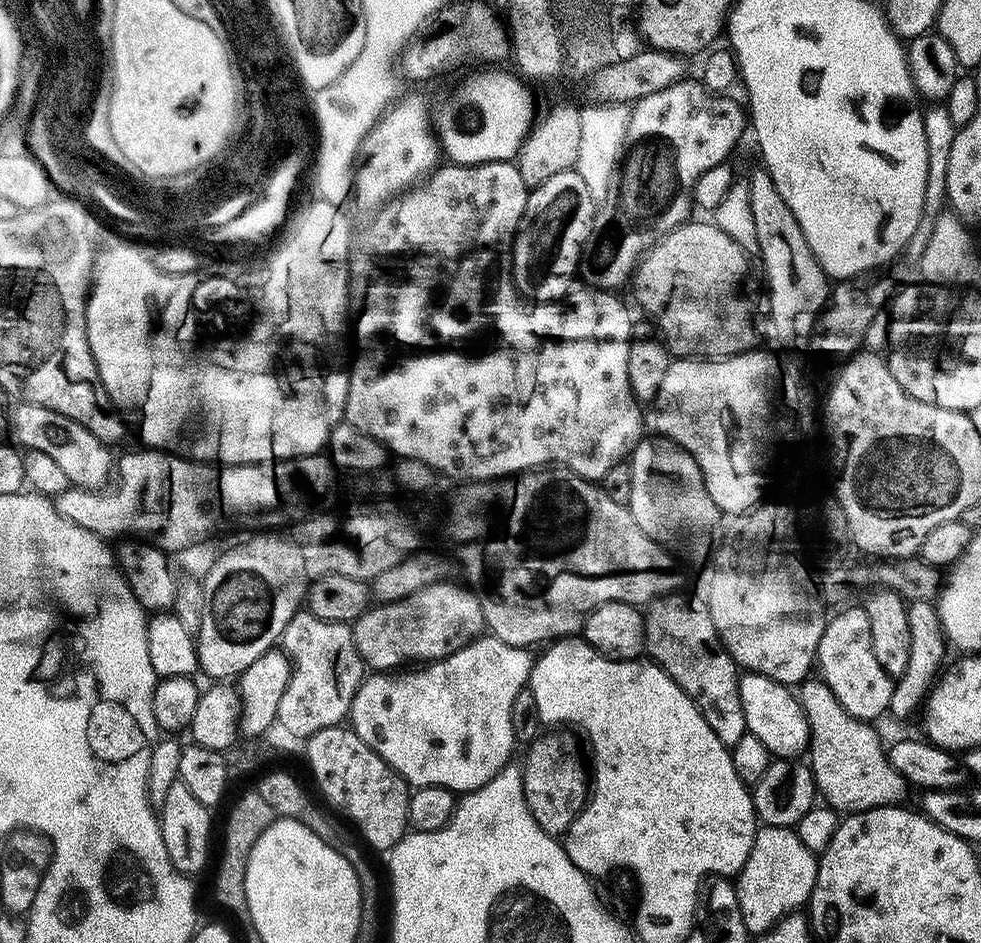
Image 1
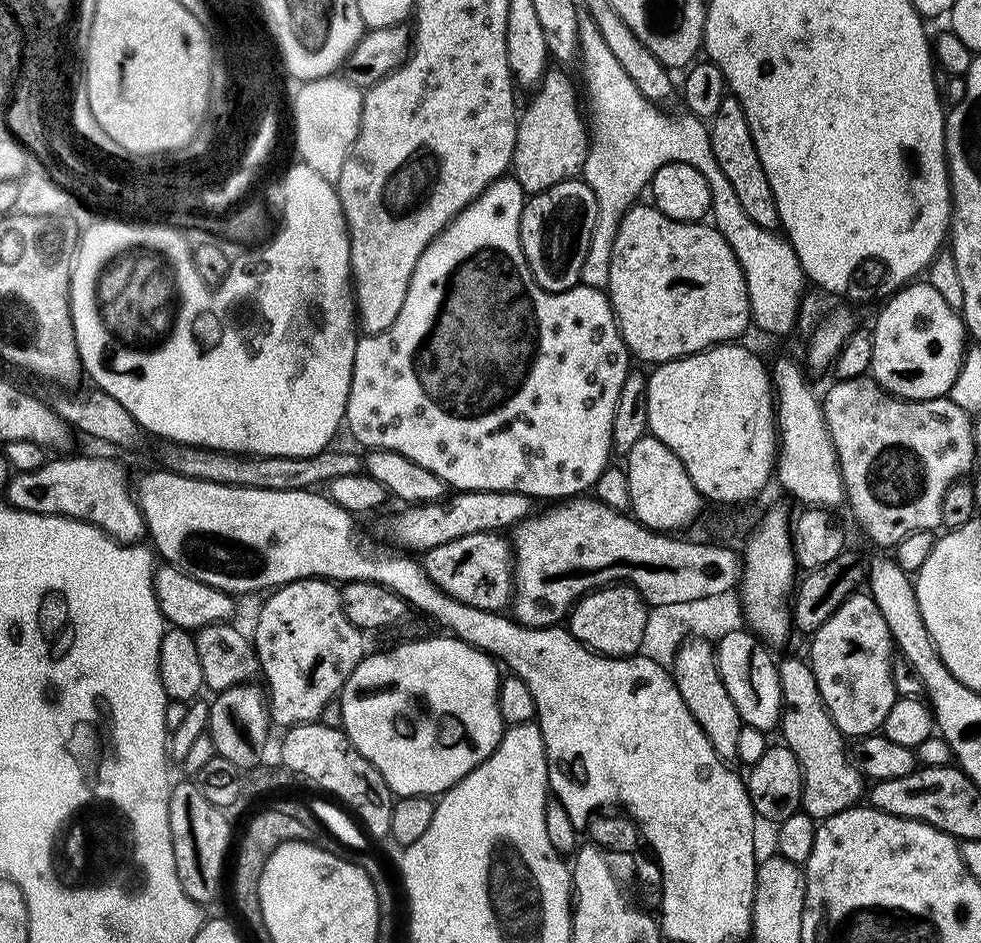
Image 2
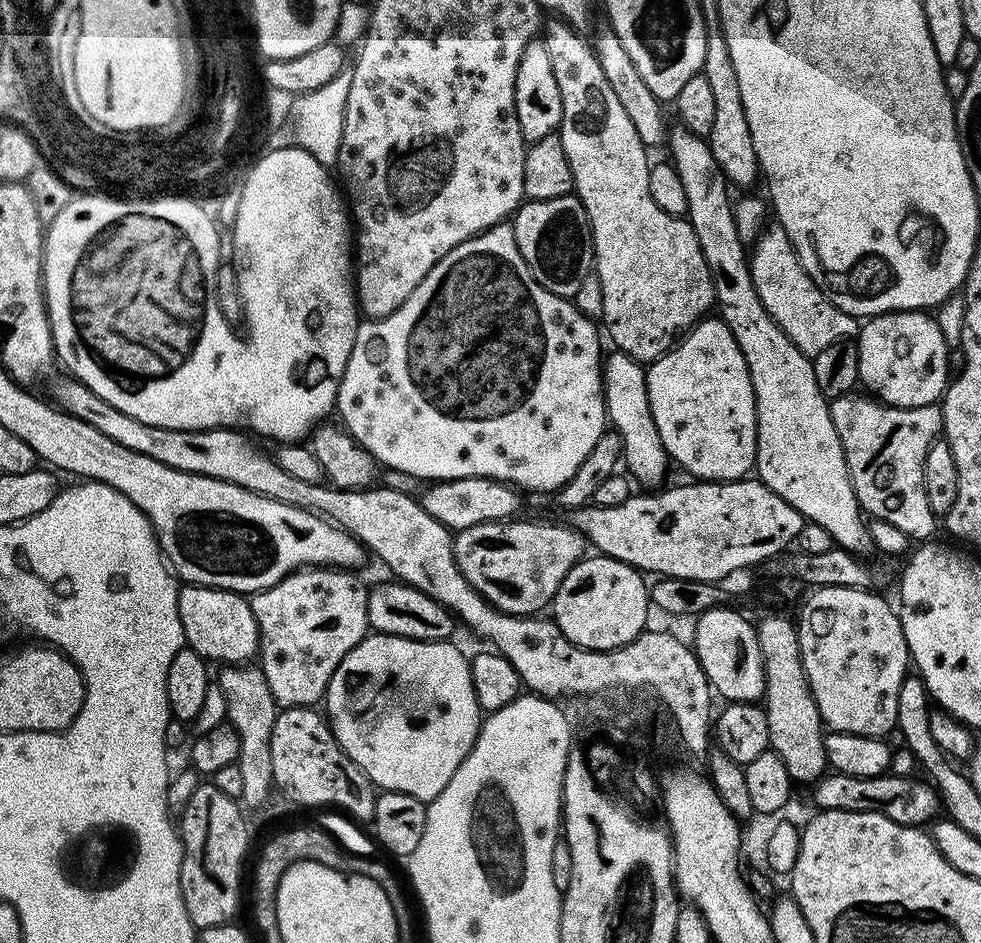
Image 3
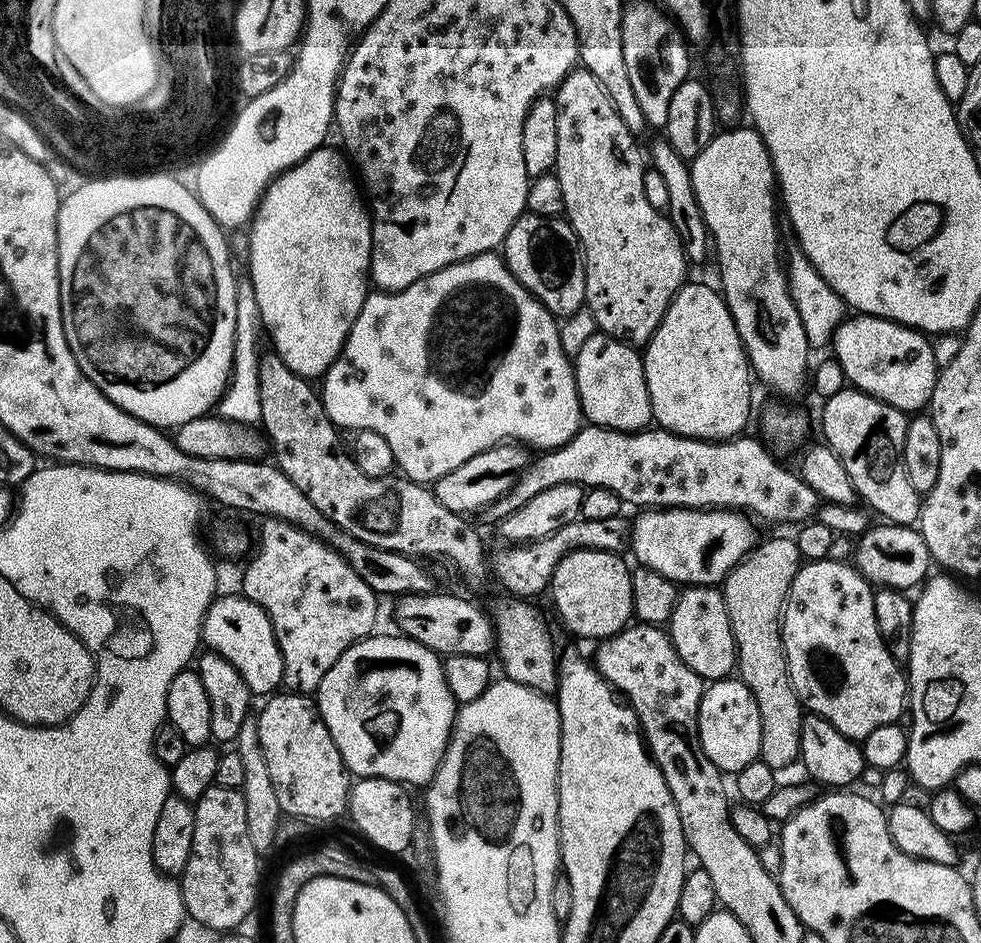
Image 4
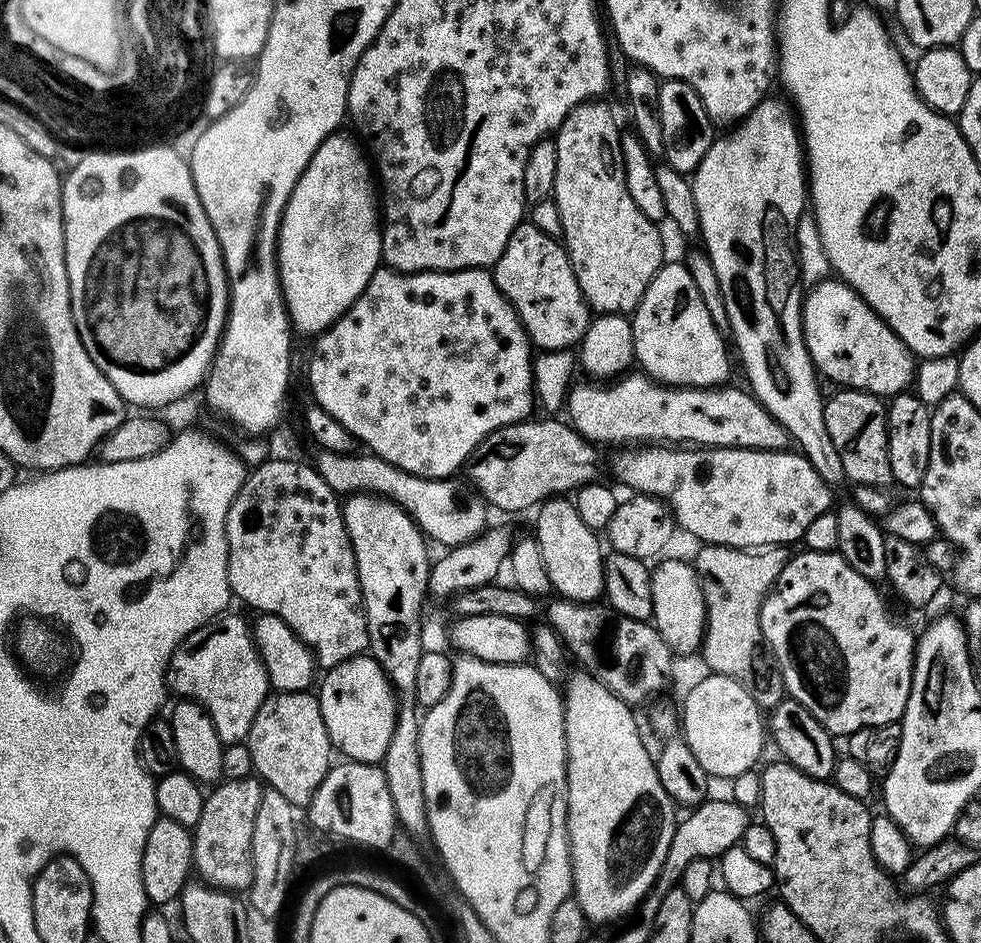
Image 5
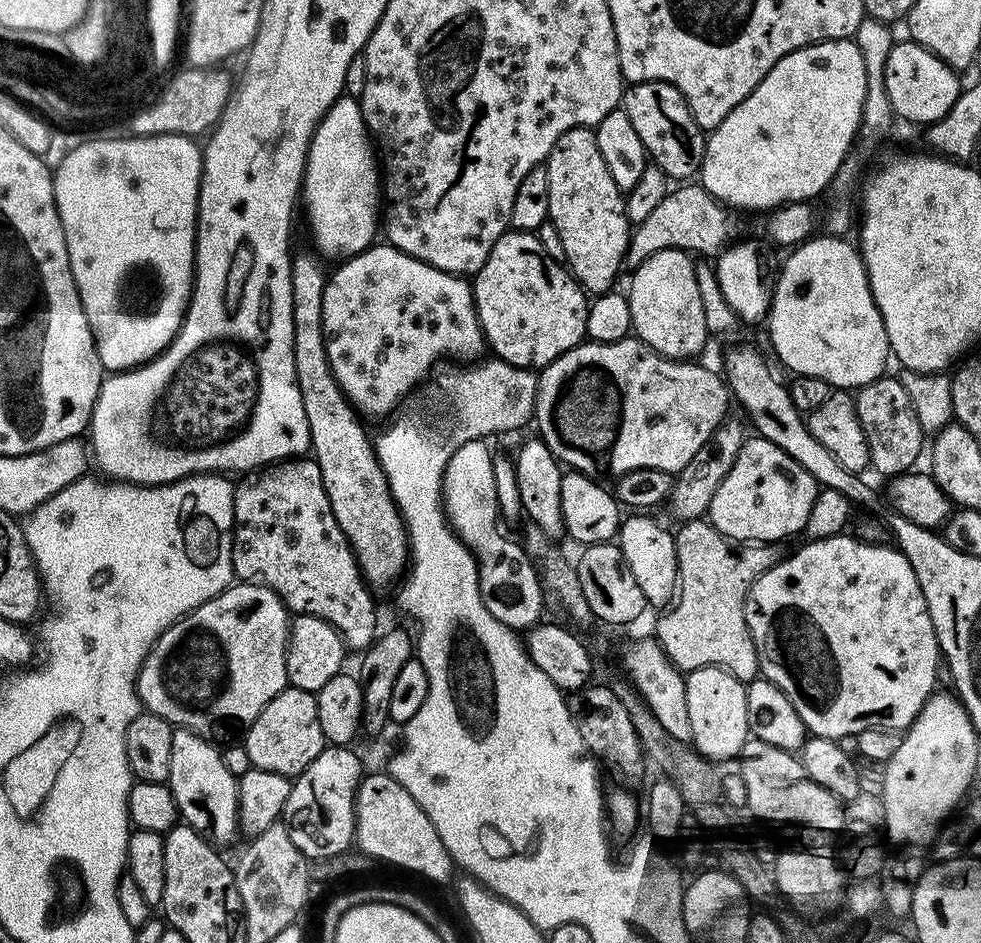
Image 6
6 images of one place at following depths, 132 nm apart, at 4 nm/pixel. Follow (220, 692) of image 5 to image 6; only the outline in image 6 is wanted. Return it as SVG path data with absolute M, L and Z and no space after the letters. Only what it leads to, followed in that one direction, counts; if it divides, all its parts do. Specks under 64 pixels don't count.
M236 582L219 592L214 598L202 602L202 606L187 612L178 622L174 622L154 642L152 649L146 654L146 658L140 667L140 673L136 679L136 695L139 696L141 705L147 711L158 714L158 718L166 718L177 728L185 728L194 734L198 734L203 740L209 742L232 742L243 737L248 728L262 714L266 702L274 698L284 688L289 687L288 671L286 670L286 654L288 653L288 634L290 631L290 613L284 606L280 595L272 588L265 588L259 582Z

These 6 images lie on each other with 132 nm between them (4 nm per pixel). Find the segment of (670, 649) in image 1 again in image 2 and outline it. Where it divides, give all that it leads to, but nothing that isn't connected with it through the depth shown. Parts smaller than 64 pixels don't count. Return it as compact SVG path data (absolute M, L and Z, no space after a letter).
M696 635L685 638L672 660L670 675L678 686L678 694L682 694L682 702L686 702L690 714L694 714L694 722L698 722L706 738L710 738L714 754L718 754L718 758L725 762L738 761L738 730L742 727L742 721L738 706L734 706L734 702L730 702L730 694L726 694L722 674L716 665L713 641Z

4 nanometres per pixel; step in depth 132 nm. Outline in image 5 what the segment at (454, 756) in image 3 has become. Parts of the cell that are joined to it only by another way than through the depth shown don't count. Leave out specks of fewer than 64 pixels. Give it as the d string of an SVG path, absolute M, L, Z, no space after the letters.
M361 654L335 664L323 676L318 699L333 749L349 760L379 765L387 754L396 722L396 695L382 666L372 656Z

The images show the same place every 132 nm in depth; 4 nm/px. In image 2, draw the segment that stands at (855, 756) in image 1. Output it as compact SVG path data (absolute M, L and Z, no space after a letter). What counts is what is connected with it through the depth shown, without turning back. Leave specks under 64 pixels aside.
M792 656L789 660L781 659L778 667L784 699L778 732L784 735L782 744L793 751L800 763L803 780L800 808L819 822L847 808L857 807L866 792L866 777L853 764L851 755L846 751L846 738L838 730L838 726L834 726L822 702L822 694L818 690L811 663L807 659L799 660Z

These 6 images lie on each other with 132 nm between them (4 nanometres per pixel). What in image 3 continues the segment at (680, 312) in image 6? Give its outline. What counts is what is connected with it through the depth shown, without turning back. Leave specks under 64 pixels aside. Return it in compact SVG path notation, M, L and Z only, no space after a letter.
M705 318L669 352L647 365L648 401L662 446L697 481L743 480L756 466L756 399L750 370L734 334L719 318Z

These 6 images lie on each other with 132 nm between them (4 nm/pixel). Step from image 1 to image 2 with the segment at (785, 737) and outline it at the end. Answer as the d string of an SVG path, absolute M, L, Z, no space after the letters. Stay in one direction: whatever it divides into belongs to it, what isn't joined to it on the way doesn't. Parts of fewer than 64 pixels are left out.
M739 630L732 633L726 633L718 640L715 645L716 665L722 674L722 682L726 686L726 694L730 694L730 702L738 706L738 714L741 721L747 727L757 728L765 734L771 733L780 723L780 714L784 711L784 699L780 689L780 669L777 661L772 661L772 656L767 652L765 641L757 638L751 631Z

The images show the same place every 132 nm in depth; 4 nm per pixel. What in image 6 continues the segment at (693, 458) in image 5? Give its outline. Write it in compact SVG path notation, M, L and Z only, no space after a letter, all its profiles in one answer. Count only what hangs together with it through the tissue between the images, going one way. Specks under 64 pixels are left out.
M745 439L733 468L718 484L707 519L722 535L737 542L777 542L795 532L803 533L818 491L816 480L772 442L753 439Z

